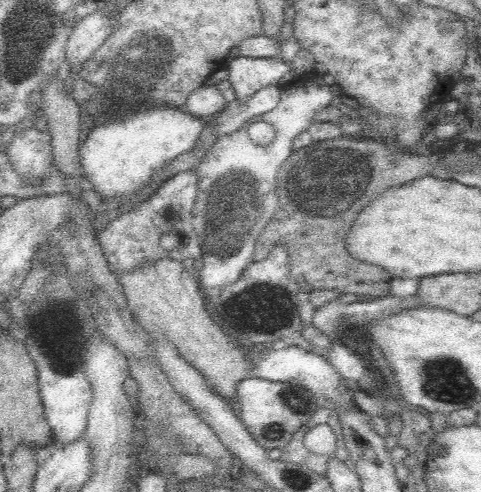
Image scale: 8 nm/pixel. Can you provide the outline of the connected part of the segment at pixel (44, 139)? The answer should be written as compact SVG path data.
M18 130L4 152L12 168L28 182L52 172L52 136L46 130Z

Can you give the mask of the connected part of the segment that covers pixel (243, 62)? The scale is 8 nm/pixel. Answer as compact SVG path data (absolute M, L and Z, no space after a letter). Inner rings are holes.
M238 56L226 62L230 70L230 82L238 100L248 100L256 92L280 86L280 80L292 70L290 62L280 62L280 58L246 58Z

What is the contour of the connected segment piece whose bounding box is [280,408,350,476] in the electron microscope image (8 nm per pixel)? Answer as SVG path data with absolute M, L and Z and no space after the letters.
M320 408L320 410L316 410L316 412L312 414L312 418L308 420L308 424L304 424L304 426L292 436L292 440L286 444L286 448L282 450L282 458L280 458L280 460L282 460L282 462L290 462L290 464L304 464L304 466L308 466L310 470L314 470L316 474L324 476L326 470L328 470L328 466L330 466L332 456L314 454L314 452L310 452L310 450L306 448L306 444L304 444L306 432L312 430L314 426L318 426L318 424L328 424L328 426L332 426L334 432L336 432L338 448L336 448L336 452L334 452L332 456L334 456L336 460L340 460L340 462L350 460L350 452L348 452L348 448L346 448L346 444L344 444L344 432L342 432L342 424L340 424L338 412L336 412L336 410L328 410L328 408Z

